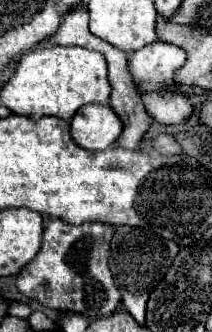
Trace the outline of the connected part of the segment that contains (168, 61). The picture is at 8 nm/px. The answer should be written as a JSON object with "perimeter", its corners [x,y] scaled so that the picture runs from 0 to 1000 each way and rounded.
{"perimeter":[[[731,123],[712,136],[684,136],[608,172],[599,202],[646,256],[646,274],[665,280],[665,304],[693,340],[722,352],[722,364],[759,377],[873,370],[910,340],[910,316],[892,310],[882,274],[844,250],[825,250],[825,220],[844,202],[863,202],[873,178],[882,178],[882,160],[854,142],[797,136],[778,123]]]}

